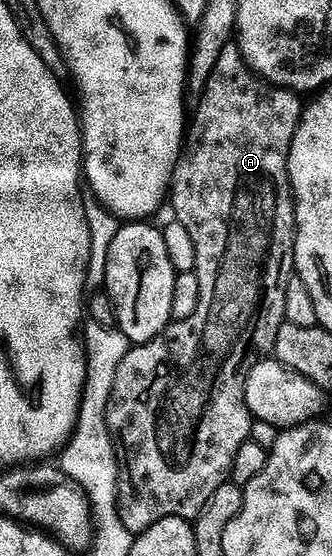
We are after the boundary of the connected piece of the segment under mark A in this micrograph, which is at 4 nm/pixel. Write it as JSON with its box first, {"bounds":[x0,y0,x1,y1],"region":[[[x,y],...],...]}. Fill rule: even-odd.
{"bounds":[105,42,301,533],"region":[[[230,42],[227,43],[225,47],[221,49],[221,53],[218,54],[217,61],[214,62],[213,71],[209,73],[208,80],[205,81],[204,92],[201,93],[200,97],[200,104],[190,116],[189,126],[185,131],[185,146],[179,156],[179,160],[175,166],[175,172],[171,178],[169,207],[171,203],[172,209],[175,210],[175,215],[173,215],[174,222],[185,225],[185,229],[189,229],[189,237],[193,240],[193,245],[197,249],[197,261],[195,262],[194,269],[195,276],[197,277],[197,289],[199,290],[197,293],[197,307],[193,309],[193,313],[189,313],[189,317],[177,319],[168,323],[161,333],[157,333],[149,341],[128,346],[125,357],[121,357],[121,363],[117,365],[117,373],[113,376],[113,387],[109,389],[109,399],[105,405],[105,425],[109,431],[109,437],[115,446],[115,461],[119,466],[119,475],[117,476],[117,483],[115,485],[115,488],[117,489],[117,501],[115,504],[117,505],[117,513],[121,517],[121,525],[125,525],[125,529],[129,529],[133,533],[149,529],[149,525],[153,525],[153,521],[161,521],[161,517],[181,517],[182,519],[194,520],[196,513],[201,509],[201,505],[205,505],[205,501],[209,501],[209,496],[213,494],[213,489],[217,489],[217,485],[228,482],[231,466],[233,465],[233,457],[237,457],[237,449],[241,449],[241,445],[248,442],[251,438],[251,421],[253,416],[250,409],[247,407],[245,389],[243,386],[247,380],[249,369],[274,348],[277,329],[285,322],[283,317],[283,314],[285,313],[285,270],[283,271],[283,266],[285,266],[286,263],[288,266],[289,260],[295,253],[295,200],[291,198],[291,182],[287,176],[287,150],[293,141],[293,133],[299,124],[299,113],[301,110],[301,102],[299,103],[299,99],[300,96],[296,94],[296,92],[289,91],[286,87],[270,86],[267,80],[259,78],[259,76],[248,67],[247,62],[243,60],[243,54],[239,52],[238,46],[236,46],[234,42]]]}

